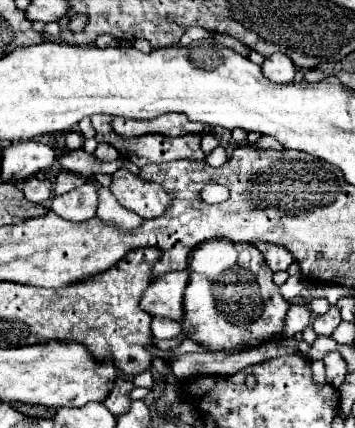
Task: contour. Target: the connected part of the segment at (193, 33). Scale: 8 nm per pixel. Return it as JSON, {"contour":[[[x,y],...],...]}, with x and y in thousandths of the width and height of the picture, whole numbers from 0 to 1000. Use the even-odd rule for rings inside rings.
{"contour":[[[530,65],[530,70],[518,75],[507,103],[513,103],[513,107],[530,107],[530,103],[541,103],[546,93],[563,93],[563,84],[592,84],[592,75],[575,70],[575,65]]]}

